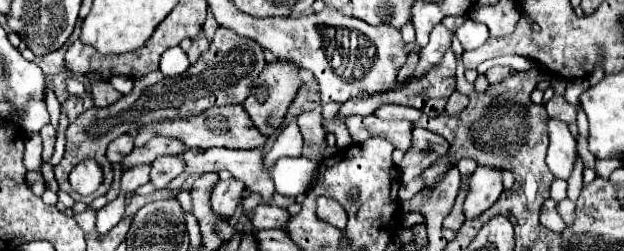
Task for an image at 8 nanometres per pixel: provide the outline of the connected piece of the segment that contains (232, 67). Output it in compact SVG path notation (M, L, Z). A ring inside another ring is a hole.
M220 26L216 30L214 40L210 42L208 50L202 52L202 56L180 76L164 76L162 72L150 72L138 80L134 80L134 90L126 96L122 96L118 102L106 106L106 108L90 108L84 114L80 114L76 118L76 122L72 122L66 130L66 154L60 162L60 166L56 168L56 180L60 184L60 188L64 192L68 192L74 200L82 200L86 204L90 204L94 198L106 194L106 190L112 184L112 166L106 160L106 148L112 140L116 140L118 136L126 134L128 130L136 132L140 126L148 124L148 122L156 122L162 118L184 118L190 114L200 114L202 110L210 108L210 106L222 106L222 104L242 104L248 94L250 94L250 84L254 84L254 78L258 78L258 72L262 72L266 66L266 58L262 52L262 46L254 44L248 38L242 38L238 34L234 34L232 30L226 30L224 26ZM82 160L94 160L96 164L100 164L102 172L104 172L104 182L102 186L90 194L90 196L80 196L78 192L72 190L70 182L68 182L68 174L72 172L72 168L82 162Z

